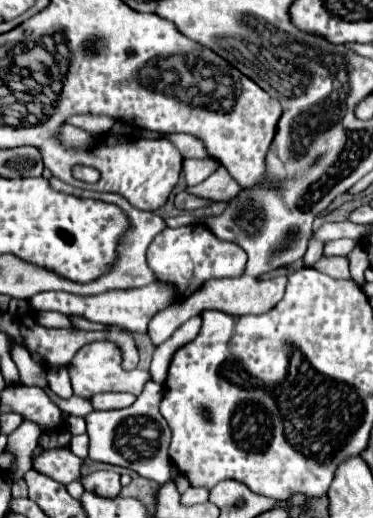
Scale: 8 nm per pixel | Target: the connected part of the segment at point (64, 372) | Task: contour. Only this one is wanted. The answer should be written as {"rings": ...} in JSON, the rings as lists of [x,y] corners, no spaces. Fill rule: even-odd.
{"rings":[[[61,366],[61,368],[49,368],[47,374],[49,374],[49,388],[51,388],[57,396],[63,396],[63,398],[73,396],[67,366]]]}

